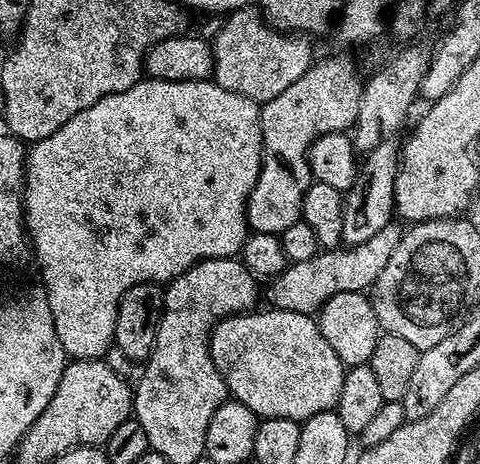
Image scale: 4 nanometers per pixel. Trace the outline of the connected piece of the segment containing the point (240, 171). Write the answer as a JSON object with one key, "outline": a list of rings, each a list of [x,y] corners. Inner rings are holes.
{"outline":[[[144,77],[121,93],[113,93],[109,97],[101,97],[101,101],[97,101],[97,105],[89,105],[89,109],[81,109],[81,113],[77,113],[77,117],[69,117],[69,121],[65,121],[65,125],[61,125],[61,129],[57,129],[57,133],[49,133],[49,137],[30,144],[27,151],[27,169],[23,172],[23,226],[27,233],[30,250],[32,252],[35,250],[35,259],[39,262],[39,275],[43,278],[41,286],[47,292],[47,300],[49,301],[49,309],[53,313],[53,325],[57,329],[57,337],[61,341],[61,345],[68,357],[72,360],[103,359],[106,356],[106,351],[112,350],[115,342],[115,322],[119,312],[119,302],[125,292],[133,289],[133,285],[141,285],[142,283],[166,285],[181,273],[185,273],[195,263],[200,263],[202,259],[230,259],[242,252],[243,243],[249,234],[247,226],[249,193],[253,193],[253,185],[257,185],[257,177],[263,164],[263,138],[261,137],[261,125],[259,124],[259,108],[260,104],[253,102],[252,99],[241,97],[241,93],[229,93],[229,89],[221,89],[221,85],[217,85],[211,79],[161,81],[160,79]]]}

